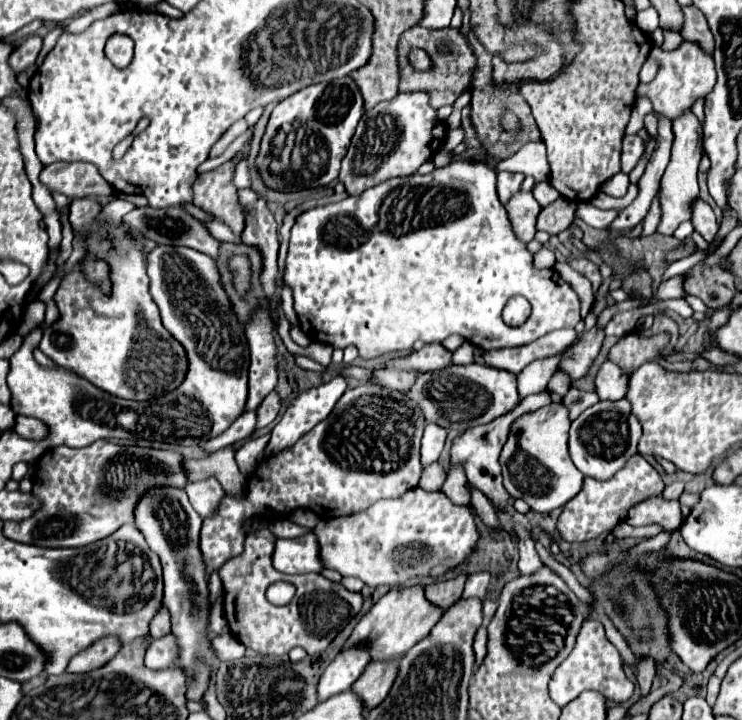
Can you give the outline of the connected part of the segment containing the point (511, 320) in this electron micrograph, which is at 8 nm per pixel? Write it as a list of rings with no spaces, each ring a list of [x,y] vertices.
[[[514,297],[514,299],[510,299],[508,303],[506,303],[506,307],[504,307],[504,313],[502,313],[502,319],[508,323],[508,325],[522,325],[529,317],[531,313],[531,305],[529,301],[526,299],[522,299],[522,297]]]

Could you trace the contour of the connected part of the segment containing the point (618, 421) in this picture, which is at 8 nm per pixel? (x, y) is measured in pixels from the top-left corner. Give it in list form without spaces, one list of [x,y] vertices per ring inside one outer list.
[[[628,399],[620,401],[598,401],[588,407],[570,427],[570,455],[574,465],[588,477],[610,479],[614,471],[622,469],[624,463],[638,451],[642,437],[642,425],[634,419]]]

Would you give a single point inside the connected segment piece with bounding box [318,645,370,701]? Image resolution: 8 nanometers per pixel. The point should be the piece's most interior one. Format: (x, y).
(340, 675)

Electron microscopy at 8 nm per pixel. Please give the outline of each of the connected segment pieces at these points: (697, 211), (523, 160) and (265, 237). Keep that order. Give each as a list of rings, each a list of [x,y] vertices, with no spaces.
[[[698,197],[698,199],[694,199],[694,207],[690,207],[690,209],[692,209],[692,219],[690,221],[692,221],[694,229],[706,241],[712,241],[714,235],[716,235],[716,231],[718,231],[718,223],[716,223],[716,217],[714,217],[712,207]]]
[[[526,143],[514,157],[500,161],[494,169],[498,171],[518,171],[526,177],[534,177],[534,181],[548,181],[548,159],[544,143]]]
[[[238,189],[238,201],[246,211],[246,227],[242,231],[242,241],[246,245],[256,245],[264,255],[264,273],[260,275],[266,295],[272,297],[276,285],[276,257],[278,257],[278,233],[276,221],[266,207],[266,201],[258,197],[252,189]]]

